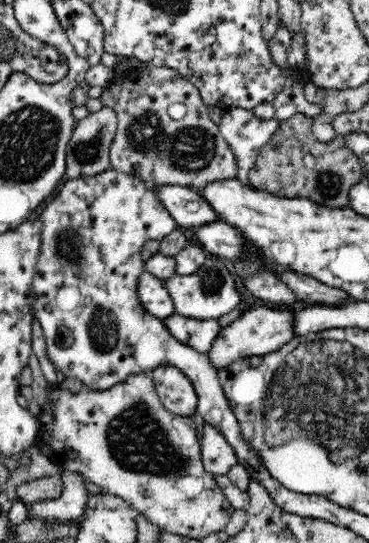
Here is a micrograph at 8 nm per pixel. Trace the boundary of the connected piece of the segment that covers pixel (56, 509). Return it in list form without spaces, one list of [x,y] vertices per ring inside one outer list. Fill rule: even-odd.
[[[63,469],[63,492],[56,500],[42,500],[26,504],[27,518],[41,518],[45,522],[66,522],[79,520],[86,510],[90,494],[86,491],[86,479],[72,470]]]

